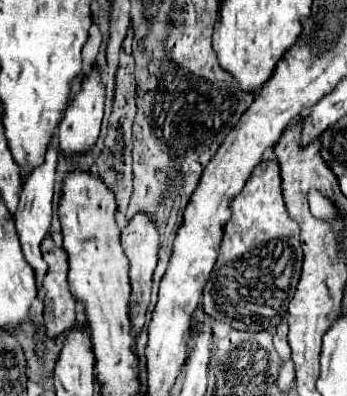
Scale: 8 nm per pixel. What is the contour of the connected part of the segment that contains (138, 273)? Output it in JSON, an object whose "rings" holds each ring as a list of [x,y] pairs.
{"rings":[[[137,214],[129,220],[127,228],[121,232],[121,246],[129,260],[129,282],[131,282],[131,298],[129,298],[129,320],[131,320],[131,336],[137,338],[143,324],[145,324],[145,312],[149,306],[149,294],[151,294],[151,276],[157,266],[157,248],[159,248],[159,232],[151,216]]]}

